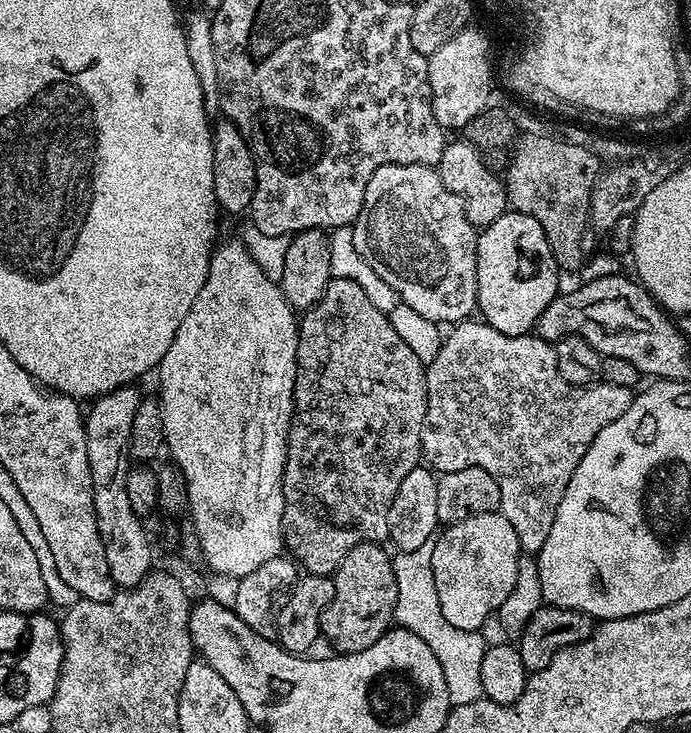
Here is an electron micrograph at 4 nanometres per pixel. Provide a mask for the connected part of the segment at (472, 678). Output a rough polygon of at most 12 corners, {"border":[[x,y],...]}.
{"border":[[432,544],[397,551],[395,623],[430,646],[453,706],[482,690],[480,632],[434,590]]}

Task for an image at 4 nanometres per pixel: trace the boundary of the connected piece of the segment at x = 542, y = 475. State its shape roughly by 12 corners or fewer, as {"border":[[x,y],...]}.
{"border":[[462,320],[426,366],[423,459],[486,470],[521,553],[633,389]]}

